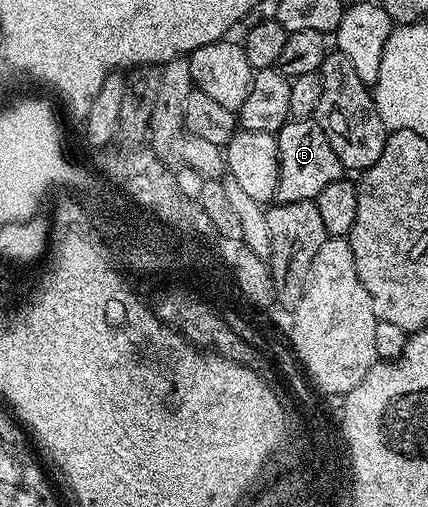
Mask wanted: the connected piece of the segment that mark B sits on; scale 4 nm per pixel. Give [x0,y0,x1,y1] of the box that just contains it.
[276,119,342,203]

